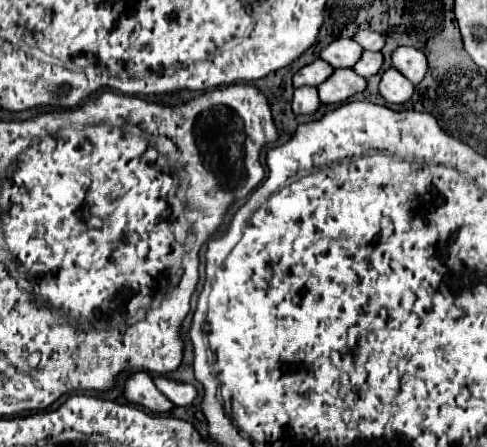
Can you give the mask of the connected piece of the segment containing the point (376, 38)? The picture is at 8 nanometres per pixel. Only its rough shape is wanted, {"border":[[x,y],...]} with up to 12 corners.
{"border":[[359,30],[353,40],[363,50],[381,50],[385,38],[379,32]]}

